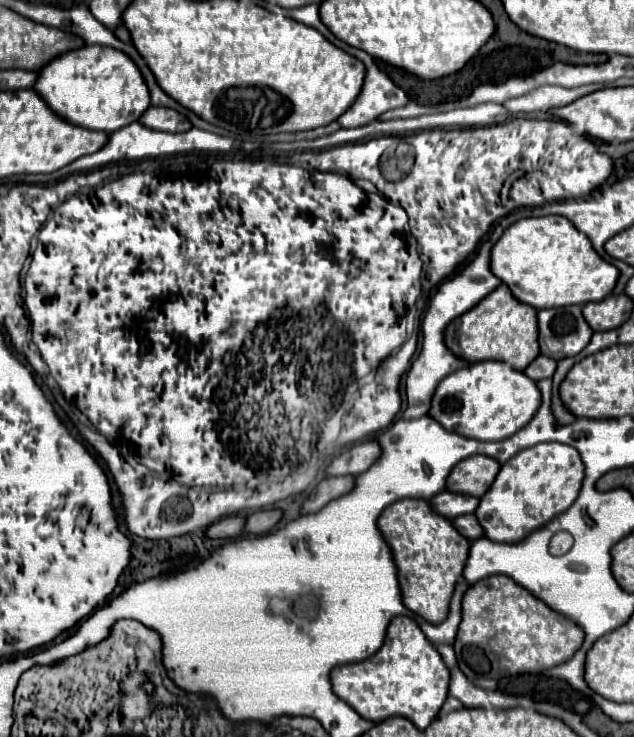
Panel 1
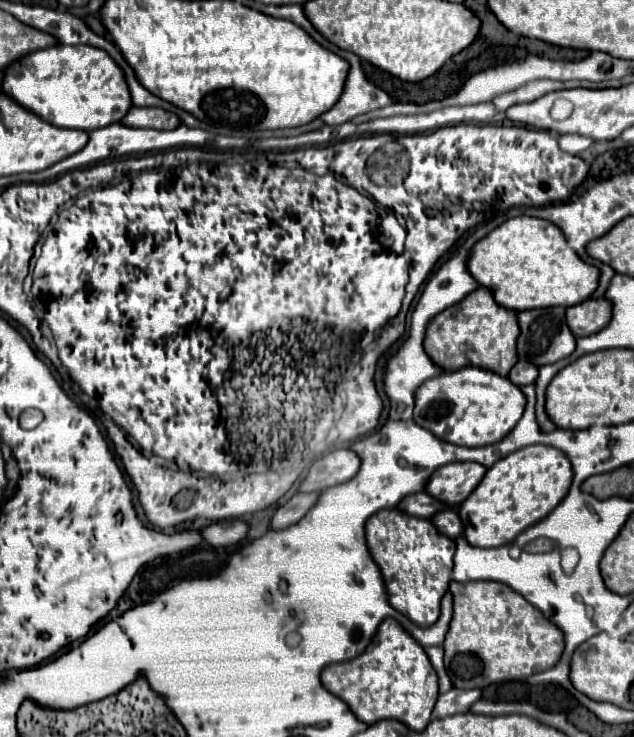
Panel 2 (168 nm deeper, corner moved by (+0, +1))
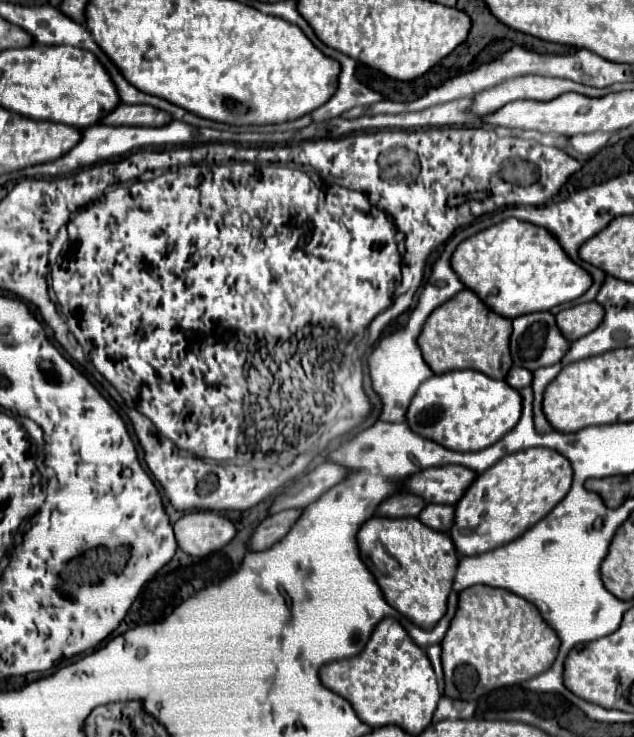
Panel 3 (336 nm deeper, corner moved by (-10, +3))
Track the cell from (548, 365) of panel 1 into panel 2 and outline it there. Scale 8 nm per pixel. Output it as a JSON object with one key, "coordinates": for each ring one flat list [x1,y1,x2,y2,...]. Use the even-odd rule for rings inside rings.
{"coordinates":[[519,361,519,363,511,369,509,379,511,379,515,385,523,387,523,385,535,383,537,375,539,375,539,367,537,367,537,365,529,365,529,361]]}

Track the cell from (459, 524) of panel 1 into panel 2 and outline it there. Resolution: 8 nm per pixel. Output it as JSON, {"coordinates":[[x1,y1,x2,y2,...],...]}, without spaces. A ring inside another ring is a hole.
{"coordinates":[[445,509,443,513,437,513,433,519,433,525,437,525,437,529,441,533,445,533,451,539,457,539,463,535,463,527,461,527,461,517,457,515,457,511,453,509]]}

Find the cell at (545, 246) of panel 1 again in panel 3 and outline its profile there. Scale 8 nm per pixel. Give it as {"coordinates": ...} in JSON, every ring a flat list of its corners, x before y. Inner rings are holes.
{"coordinates":[[515,217,463,239,451,255,451,269,491,311,509,319,535,311,549,311,555,305,573,301,593,283,585,269,567,259,549,231]]}

